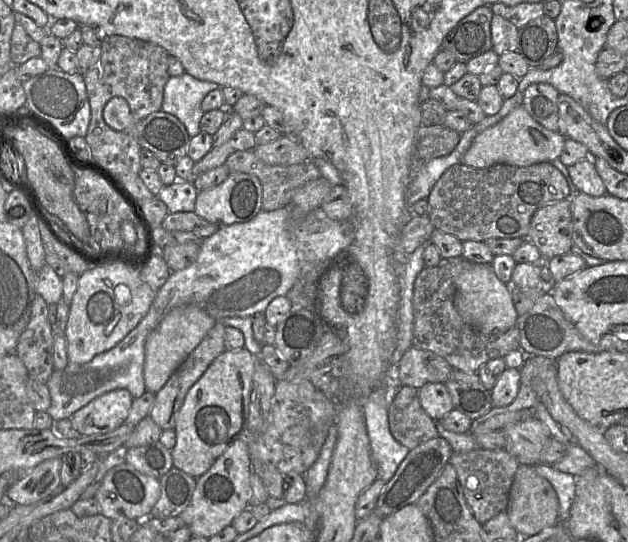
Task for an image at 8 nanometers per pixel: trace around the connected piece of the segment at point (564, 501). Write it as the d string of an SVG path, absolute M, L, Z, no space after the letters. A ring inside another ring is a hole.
M538 463L534 466L536 472L553 486L559 500L560 519L567 520L576 495L577 477L560 472L551 465Z

